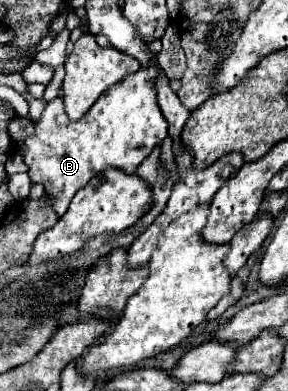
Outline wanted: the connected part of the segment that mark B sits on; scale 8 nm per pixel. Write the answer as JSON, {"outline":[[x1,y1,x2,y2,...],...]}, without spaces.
{"outline":[[147,65,147,69,125,77,121,85,107,89,79,121,67,117,59,97,47,103,41,121,35,125,35,135,25,139,25,163,31,181,45,185,45,191,55,199,53,209,59,215,67,211,73,195,101,169,117,165,125,173,135,173,153,147,167,137,167,119,161,115,155,87,151,85,151,81,155,81,155,69,157,65]]}

